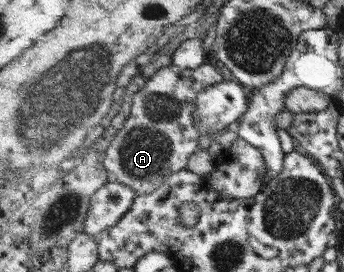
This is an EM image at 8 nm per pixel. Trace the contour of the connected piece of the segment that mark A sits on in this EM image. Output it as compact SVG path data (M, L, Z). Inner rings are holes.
M211 60L195 69L170 64L151 73L144 86L134 94L131 113L108 148L105 166L113 180L130 186L137 196L142 196L154 193L160 186L164 186L172 174L187 169L190 158L199 151L200 146L200 133L197 127L193 126L193 110L196 109L197 94L207 86L224 81L221 70Z

